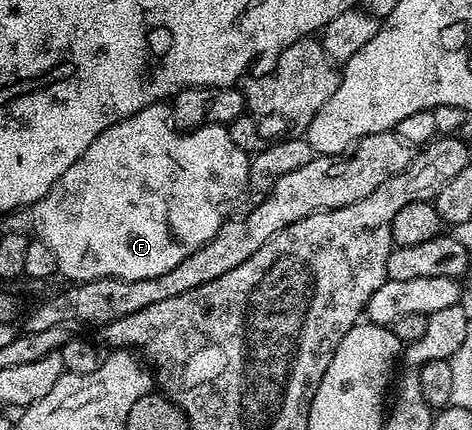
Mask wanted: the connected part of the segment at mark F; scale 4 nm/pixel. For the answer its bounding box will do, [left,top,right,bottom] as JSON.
[30,103,251,283]

